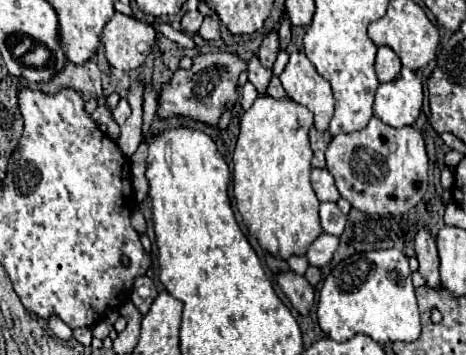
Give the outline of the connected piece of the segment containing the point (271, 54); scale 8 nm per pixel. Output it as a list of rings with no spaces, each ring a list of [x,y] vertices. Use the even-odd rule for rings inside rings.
[[[270,31],[270,33],[264,37],[264,41],[262,41],[260,49],[258,49],[258,59],[260,59],[260,63],[262,63],[264,67],[272,69],[272,63],[276,61],[278,51],[280,51],[278,33],[276,33],[276,31]]]

